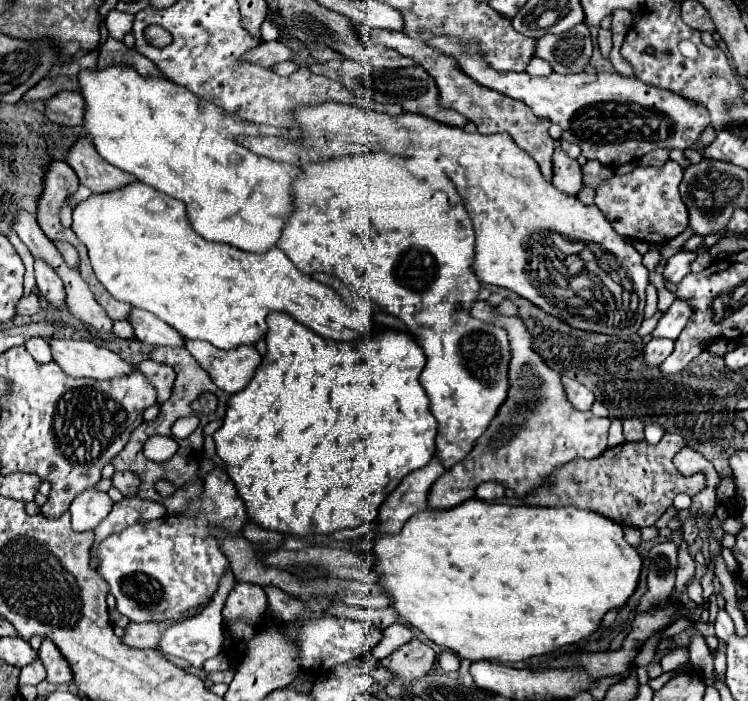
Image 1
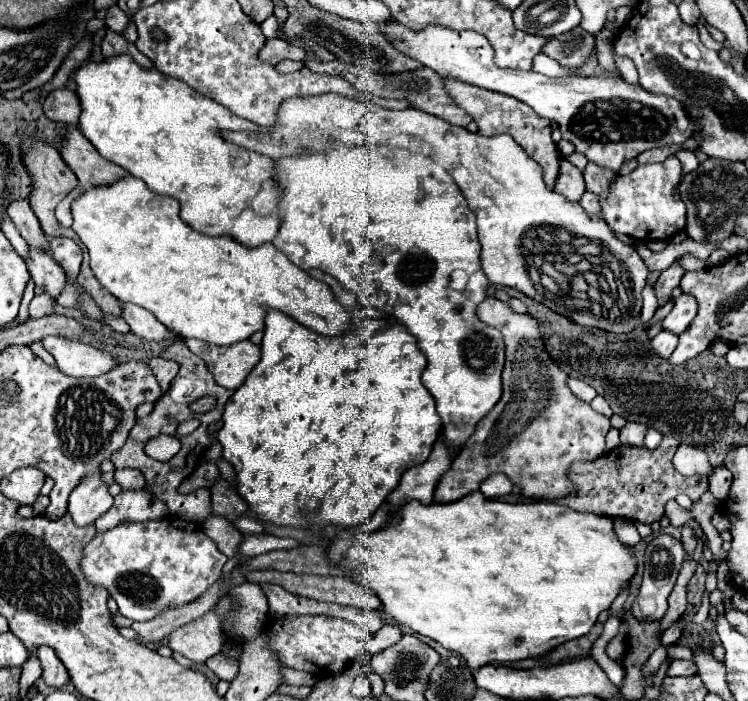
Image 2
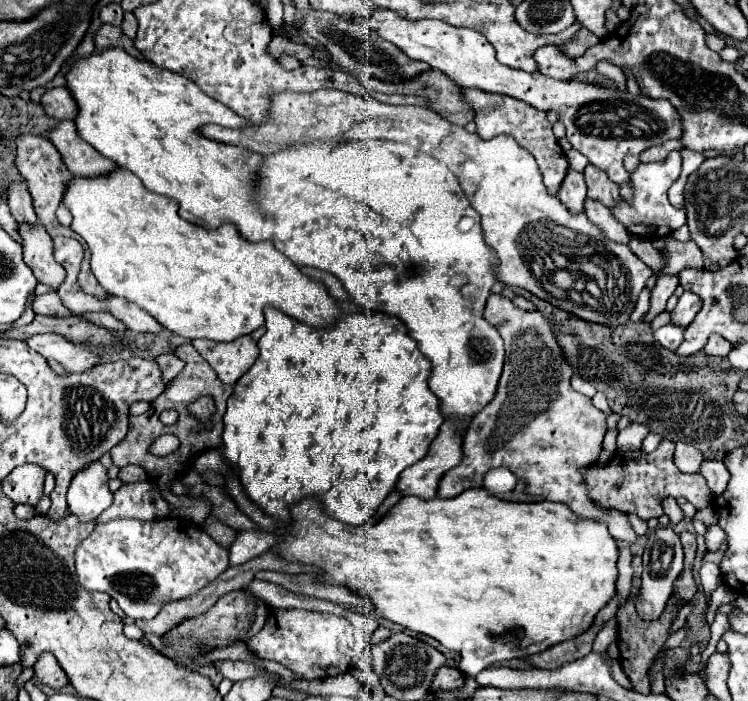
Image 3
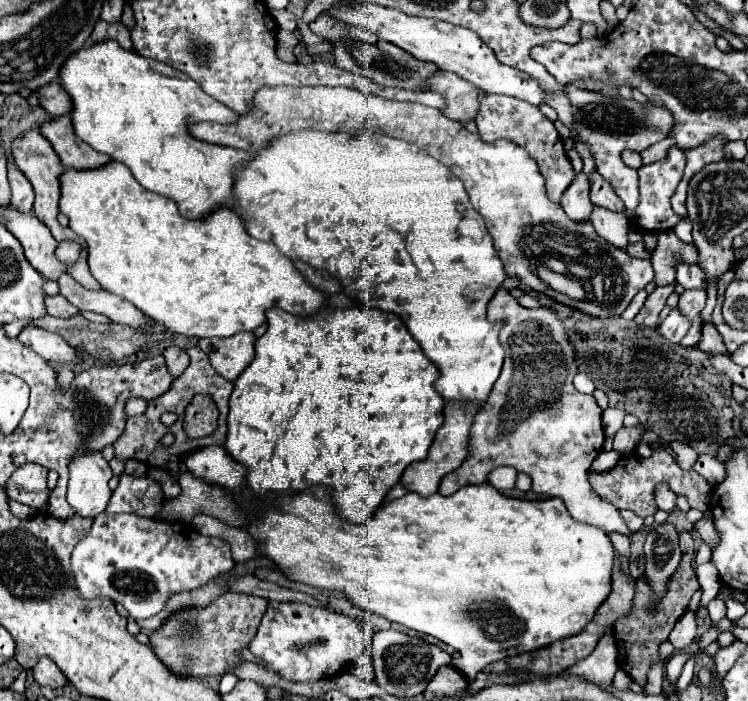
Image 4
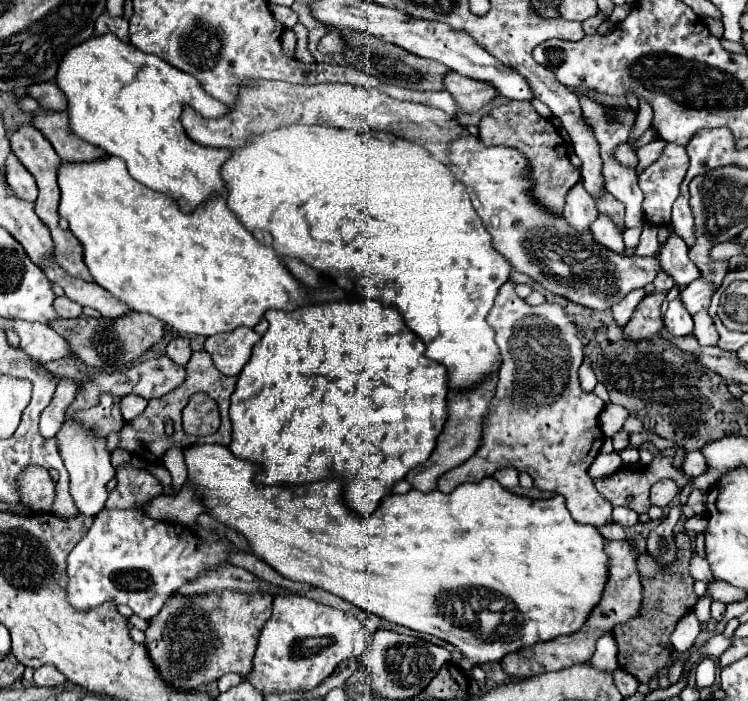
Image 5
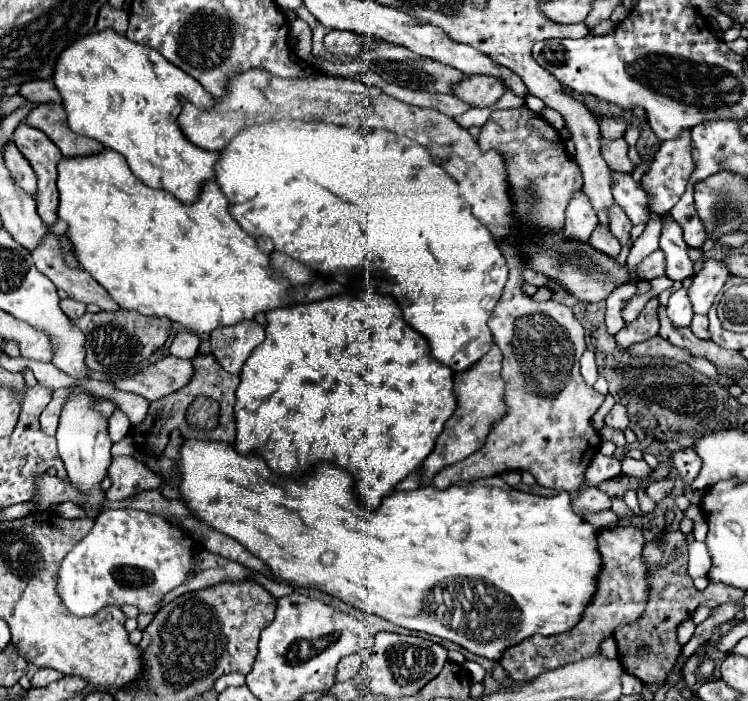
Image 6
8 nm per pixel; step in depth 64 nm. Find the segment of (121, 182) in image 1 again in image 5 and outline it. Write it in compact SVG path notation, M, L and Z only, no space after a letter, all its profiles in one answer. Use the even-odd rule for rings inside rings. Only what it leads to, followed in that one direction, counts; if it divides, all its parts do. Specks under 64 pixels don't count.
M44 112L36 116L36 124L32 126L36 126L46 140L50 140L62 162L80 164L80 162L94 162L106 156L106 152L100 152L100 148L80 140L70 130L66 112Z

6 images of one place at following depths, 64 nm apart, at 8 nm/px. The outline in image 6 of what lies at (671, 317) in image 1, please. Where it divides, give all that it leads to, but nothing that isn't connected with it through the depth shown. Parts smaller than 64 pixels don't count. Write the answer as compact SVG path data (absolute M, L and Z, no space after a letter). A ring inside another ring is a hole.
M707 259L701 270L692 278L692 286L688 288L688 298L692 302L694 314L708 314L714 296L722 290L726 280L730 278L726 262Z

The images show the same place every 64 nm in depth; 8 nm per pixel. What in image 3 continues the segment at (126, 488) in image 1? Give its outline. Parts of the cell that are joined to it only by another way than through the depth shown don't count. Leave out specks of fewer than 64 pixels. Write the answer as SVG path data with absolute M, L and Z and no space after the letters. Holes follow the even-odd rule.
M124 466L124 468L120 468L118 478L124 484L136 484L136 482L144 482L148 476L146 476L144 468L140 468L140 466Z

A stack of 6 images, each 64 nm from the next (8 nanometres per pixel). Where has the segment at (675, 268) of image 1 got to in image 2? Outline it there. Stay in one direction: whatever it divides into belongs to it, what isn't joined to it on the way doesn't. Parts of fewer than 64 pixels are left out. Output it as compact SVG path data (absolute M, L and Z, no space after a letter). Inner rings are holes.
M674 260L672 266L660 274L658 282L654 284L654 290L656 290L656 296L658 296L660 306L666 304L666 300L670 298L670 292L680 284L680 280L682 280L684 274L686 274L686 270L680 266L678 260Z

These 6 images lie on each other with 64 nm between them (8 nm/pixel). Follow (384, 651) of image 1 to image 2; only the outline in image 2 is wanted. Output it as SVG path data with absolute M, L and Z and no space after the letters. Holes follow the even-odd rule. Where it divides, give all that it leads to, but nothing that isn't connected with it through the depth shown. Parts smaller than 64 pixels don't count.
M386 624L384 628L380 628L374 638L368 642L368 654L374 656L386 648L390 648L392 644L396 644L400 638L402 638L402 630L396 626L396 624Z

